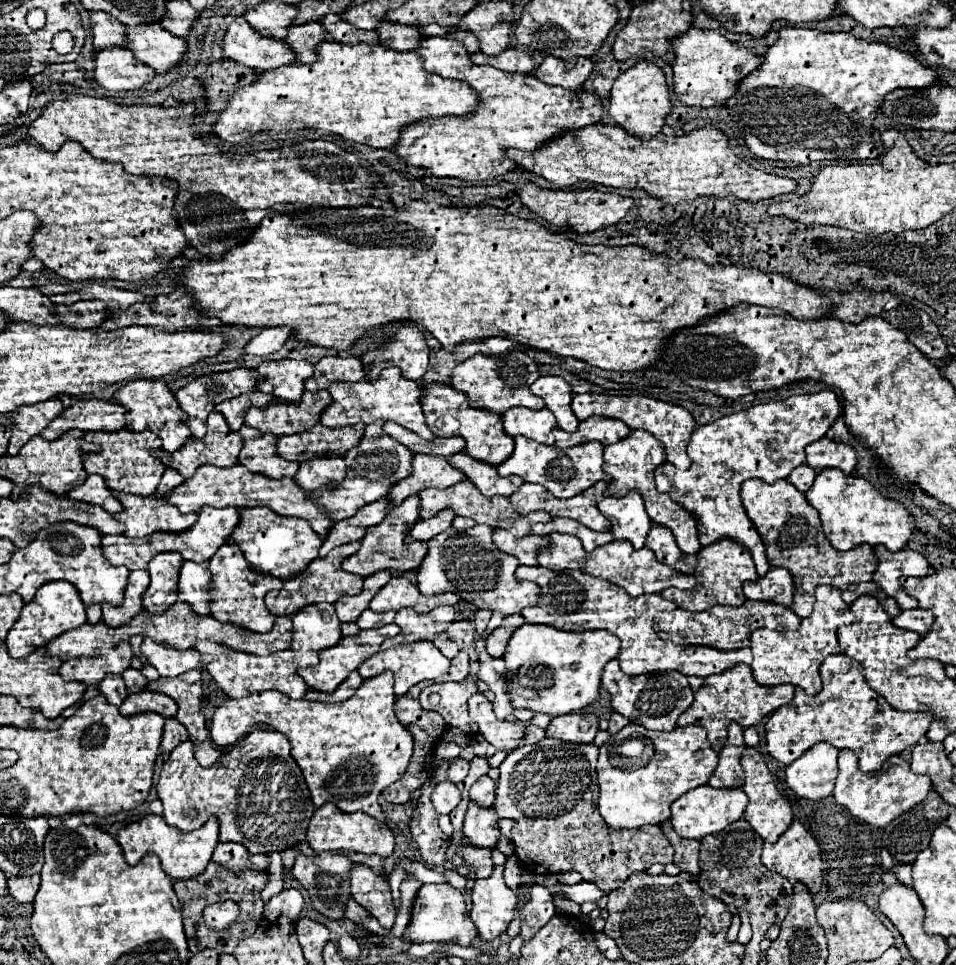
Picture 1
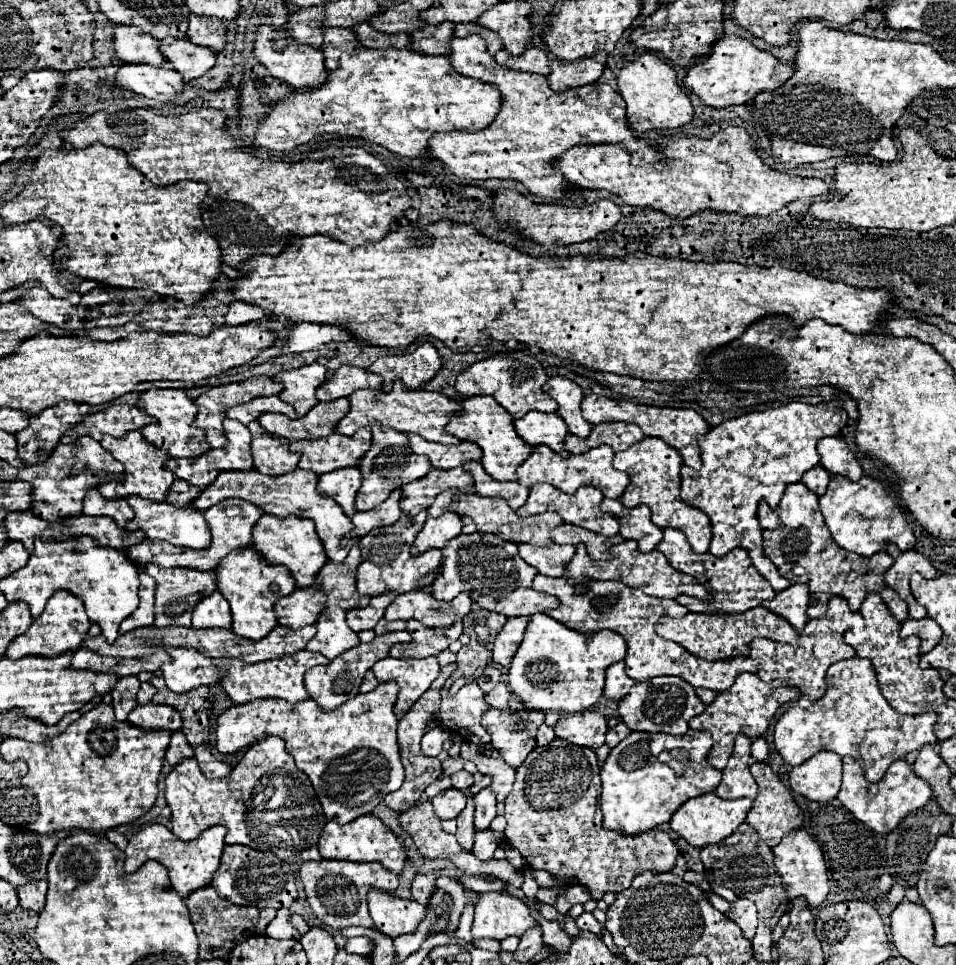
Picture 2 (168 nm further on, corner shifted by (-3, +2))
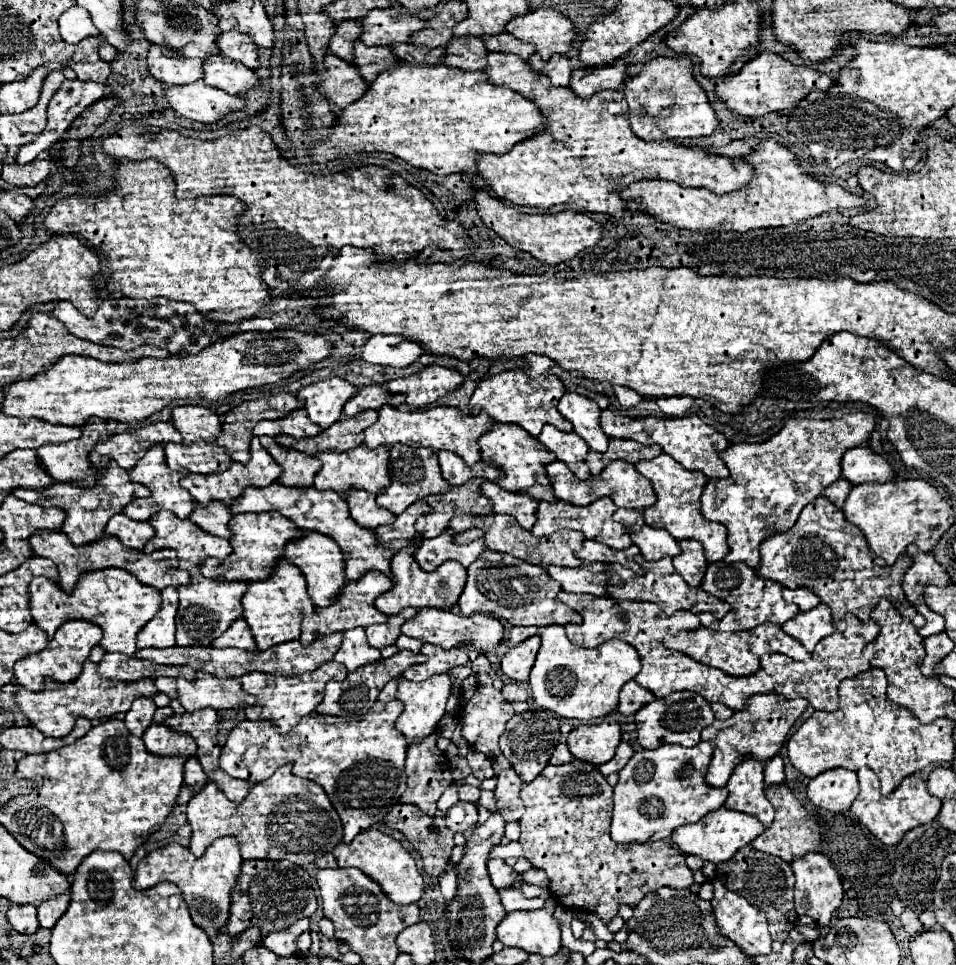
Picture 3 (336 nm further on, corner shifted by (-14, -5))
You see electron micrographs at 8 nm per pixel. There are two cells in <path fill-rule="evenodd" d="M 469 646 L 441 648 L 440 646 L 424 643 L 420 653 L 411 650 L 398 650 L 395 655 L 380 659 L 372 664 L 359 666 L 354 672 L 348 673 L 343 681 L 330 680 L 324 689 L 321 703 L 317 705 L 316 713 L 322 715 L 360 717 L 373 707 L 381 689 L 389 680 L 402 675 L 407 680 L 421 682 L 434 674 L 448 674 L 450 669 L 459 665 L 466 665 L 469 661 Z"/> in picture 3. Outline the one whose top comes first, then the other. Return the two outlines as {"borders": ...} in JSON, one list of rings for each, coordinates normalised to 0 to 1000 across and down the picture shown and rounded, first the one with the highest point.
{"borders":[[[[444,666],[439,677],[446,680],[446,685],[441,688],[431,688],[423,694],[421,701],[432,707],[440,707],[454,698],[469,698],[474,691],[488,688],[490,674],[491,669],[467,673],[451,666]]],[[[416,674],[413,679],[404,683],[397,683],[389,688],[376,690],[370,696],[364,697],[359,706],[345,705],[339,714],[336,728],[332,731],[331,739],[337,741],[377,743],[390,733],[395,724],[399,714],[407,705],[421,699],[424,693],[431,688],[441,688],[446,685],[442,677],[430,676],[430,674]]]]}

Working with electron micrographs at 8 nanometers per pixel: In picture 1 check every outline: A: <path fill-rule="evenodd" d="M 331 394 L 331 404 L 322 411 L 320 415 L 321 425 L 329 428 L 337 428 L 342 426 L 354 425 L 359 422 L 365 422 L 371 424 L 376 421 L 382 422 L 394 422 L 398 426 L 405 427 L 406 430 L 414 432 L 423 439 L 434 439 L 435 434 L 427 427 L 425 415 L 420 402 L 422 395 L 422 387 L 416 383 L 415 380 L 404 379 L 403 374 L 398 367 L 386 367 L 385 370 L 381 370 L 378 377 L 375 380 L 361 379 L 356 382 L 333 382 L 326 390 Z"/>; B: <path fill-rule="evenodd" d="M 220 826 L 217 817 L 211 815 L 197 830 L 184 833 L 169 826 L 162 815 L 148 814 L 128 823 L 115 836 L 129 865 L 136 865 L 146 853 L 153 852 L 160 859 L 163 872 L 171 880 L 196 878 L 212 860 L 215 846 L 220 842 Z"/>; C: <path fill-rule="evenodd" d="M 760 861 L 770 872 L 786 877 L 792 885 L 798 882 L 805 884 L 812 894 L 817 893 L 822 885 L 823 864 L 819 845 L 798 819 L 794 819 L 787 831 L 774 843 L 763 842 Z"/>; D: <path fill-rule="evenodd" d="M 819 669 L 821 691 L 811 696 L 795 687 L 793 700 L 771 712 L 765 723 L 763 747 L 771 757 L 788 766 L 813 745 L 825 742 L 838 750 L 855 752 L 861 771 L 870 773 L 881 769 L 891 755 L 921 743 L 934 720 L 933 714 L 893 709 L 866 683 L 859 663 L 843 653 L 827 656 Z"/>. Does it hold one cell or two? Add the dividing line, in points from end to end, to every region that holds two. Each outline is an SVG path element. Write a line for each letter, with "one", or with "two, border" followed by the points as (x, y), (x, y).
A: one
B: one
C: one
D: one

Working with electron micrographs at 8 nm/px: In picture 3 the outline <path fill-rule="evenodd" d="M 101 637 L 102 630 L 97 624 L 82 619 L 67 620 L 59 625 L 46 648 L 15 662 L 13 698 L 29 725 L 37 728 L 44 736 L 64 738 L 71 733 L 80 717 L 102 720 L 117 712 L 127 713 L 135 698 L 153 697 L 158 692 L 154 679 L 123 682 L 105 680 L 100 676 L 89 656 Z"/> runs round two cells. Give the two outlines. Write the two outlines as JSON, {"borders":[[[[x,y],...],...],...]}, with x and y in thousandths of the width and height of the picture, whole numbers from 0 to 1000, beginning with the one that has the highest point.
{"borders":[[[[76,641],[63,647],[53,663],[50,663],[48,672],[42,676],[22,681],[15,688],[14,707],[20,708],[32,716],[42,716],[46,713],[46,704],[53,703],[60,707],[73,707],[79,705],[85,697],[87,687],[93,683],[95,674],[104,667],[107,660],[107,653],[101,647],[92,642]]],[[[95,683],[87,687],[87,691],[79,705],[60,707],[53,703],[46,704],[46,713],[42,716],[32,716],[20,708],[14,707],[13,720],[22,740],[29,745],[33,754],[39,754],[46,763],[67,765],[74,760],[77,750],[84,743],[92,746],[113,745],[122,738],[133,739],[139,725],[151,722],[160,722],[165,717],[161,704],[149,704],[140,707],[110,705],[101,697],[100,689]]]]}

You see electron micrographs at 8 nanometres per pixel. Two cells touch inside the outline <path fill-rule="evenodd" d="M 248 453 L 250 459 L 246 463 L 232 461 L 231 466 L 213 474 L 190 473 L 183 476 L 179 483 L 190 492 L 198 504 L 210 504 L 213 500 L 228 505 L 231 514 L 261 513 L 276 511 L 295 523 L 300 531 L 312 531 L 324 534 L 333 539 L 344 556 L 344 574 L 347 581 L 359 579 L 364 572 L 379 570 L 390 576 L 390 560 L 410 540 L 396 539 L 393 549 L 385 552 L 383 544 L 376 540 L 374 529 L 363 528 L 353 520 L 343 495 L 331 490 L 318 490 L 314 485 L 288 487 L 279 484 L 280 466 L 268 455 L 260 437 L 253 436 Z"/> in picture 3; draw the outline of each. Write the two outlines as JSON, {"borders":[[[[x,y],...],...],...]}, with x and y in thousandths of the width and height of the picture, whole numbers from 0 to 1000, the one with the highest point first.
{"borders":[[[[265,452],[263,455],[262,463],[259,469],[262,476],[257,480],[245,479],[243,478],[242,483],[234,487],[234,489],[228,489],[223,491],[206,491],[199,490],[191,493],[187,501],[190,506],[195,506],[199,510],[204,520],[207,522],[220,522],[223,518],[232,519],[234,522],[238,523],[250,515],[254,508],[259,505],[274,506],[286,499],[291,498],[293,493],[293,483],[285,477],[285,473],[280,472],[279,465],[274,461],[272,453]]],[[[286,499],[274,506],[259,505],[254,508],[250,515],[238,522],[242,533],[273,532],[289,530],[301,539],[309,542],[314,550],[326,550],[339,553],[348,559],[360,576],[360,595],[363,602],[376,600],[381,593],[396,591],[408,597],[408,580],[411,574],[415,573],[423,566],[427,566],[429,560],[414,559],[411,569],[403,572],[401,564],[393,560],[391,548],[380,547],[369,539],[365,532],[363,520],[359,513],[346,508],[333,508],[328,503],[301,505]]]]}

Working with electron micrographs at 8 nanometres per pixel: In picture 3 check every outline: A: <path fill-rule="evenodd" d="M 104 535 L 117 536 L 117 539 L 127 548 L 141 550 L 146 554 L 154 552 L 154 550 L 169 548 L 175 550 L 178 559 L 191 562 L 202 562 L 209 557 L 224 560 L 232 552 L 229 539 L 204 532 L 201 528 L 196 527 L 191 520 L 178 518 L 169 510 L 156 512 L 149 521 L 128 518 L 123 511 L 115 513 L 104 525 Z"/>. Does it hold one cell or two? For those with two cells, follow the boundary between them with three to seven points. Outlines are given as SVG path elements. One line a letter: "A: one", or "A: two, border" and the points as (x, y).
A: two, border (149, 521), (154, 533), (146, 541), (142, 548), (143, 550)

